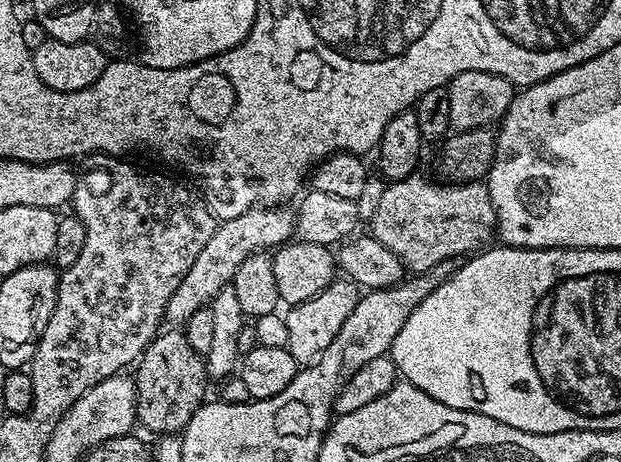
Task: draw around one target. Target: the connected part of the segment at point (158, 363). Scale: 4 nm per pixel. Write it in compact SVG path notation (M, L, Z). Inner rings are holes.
M161 330L156 338L148 344L138 366L135 368L134 382L136 384L136 423L148 431L164 431L165 436L172 437L183 432L184 426L194 417L194 413L205 402L204 383L206 384L206 363L186 341L183 330Z

